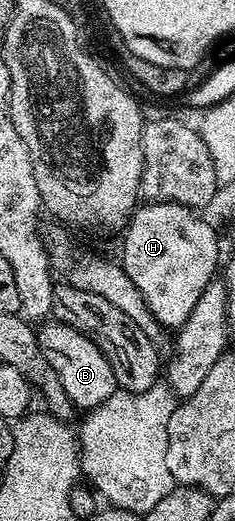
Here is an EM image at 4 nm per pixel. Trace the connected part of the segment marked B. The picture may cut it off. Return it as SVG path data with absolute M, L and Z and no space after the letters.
M49 319L36 330L36 334L47 363L55 367L59 375L59 383L63 383L67 397L78 410L98 409L119 389L115 375L111 371L111 363L107 363L103 351L99 351L97 344L87 335L83 335L83 331L62 321Z

